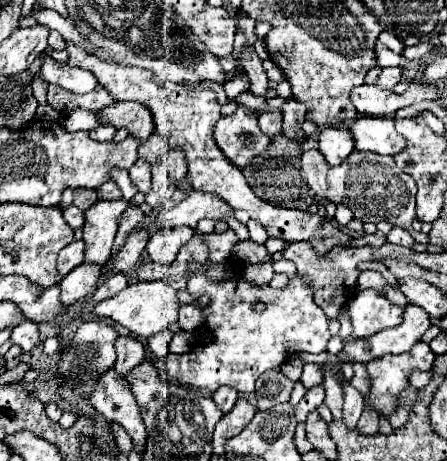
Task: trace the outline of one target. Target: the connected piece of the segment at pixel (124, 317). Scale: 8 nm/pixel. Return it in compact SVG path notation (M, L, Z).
M151 280L151 282L135 282L121 290L117 296L107 298L95 306L97 316L105 316L115 320L117 324L125 326L133 336L137 338L149 338L163 328L167 328L171 322L177 322L181 302L177 298L177 290L173 290L167 282L163 280Z

